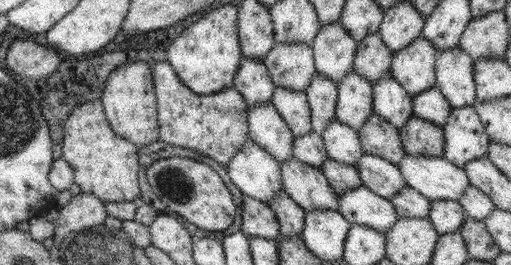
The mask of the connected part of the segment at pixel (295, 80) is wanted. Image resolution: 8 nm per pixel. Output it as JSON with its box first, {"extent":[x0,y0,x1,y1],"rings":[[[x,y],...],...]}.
{"extent":[264,42,317,93],"rings":[[[278,42],[264,60],[276,87],[305,93],[317,74],[313,49],[308,44]]]}

